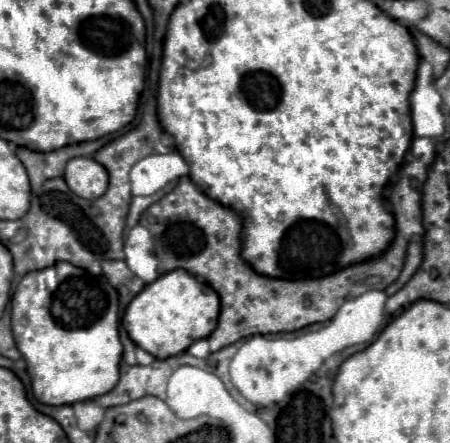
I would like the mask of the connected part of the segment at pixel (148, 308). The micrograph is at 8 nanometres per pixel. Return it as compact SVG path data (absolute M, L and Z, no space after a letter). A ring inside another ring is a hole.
M174 269L158 277L154 283L148 283L130 301L122 325L138 347L148 351L156 359L164 359L182 353L194 341L208 337L218 325L218 315L220 315L218 293L210 285L200 283L188 271Z

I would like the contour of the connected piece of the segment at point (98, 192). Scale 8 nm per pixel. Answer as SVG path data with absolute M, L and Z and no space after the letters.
M74 157L66 165L68 187L84 199L98 199L108 189L108 171L92 157Z

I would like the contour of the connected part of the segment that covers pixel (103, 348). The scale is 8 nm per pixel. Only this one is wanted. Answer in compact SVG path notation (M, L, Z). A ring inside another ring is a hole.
M58 261L44 271L30 271L12 295L12 333L16 347L26 359L32 377L32 393L46 405L72 405L108 393L118 381L122 343L118 337L118 291L104 275L90 275L86 269Z

